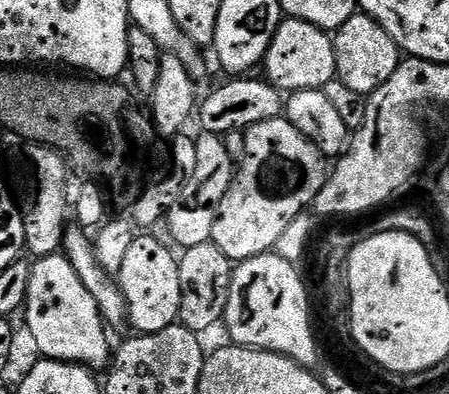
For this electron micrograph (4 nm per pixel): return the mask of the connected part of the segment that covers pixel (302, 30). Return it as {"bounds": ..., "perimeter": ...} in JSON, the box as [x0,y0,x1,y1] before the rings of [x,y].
{"bounds":[265,18,336,93],"perimeter":[[[284,18],[267,50],[265,79],[283,93],[314,91],[336,78],[335,45],[332,36],[311,23]]]}

